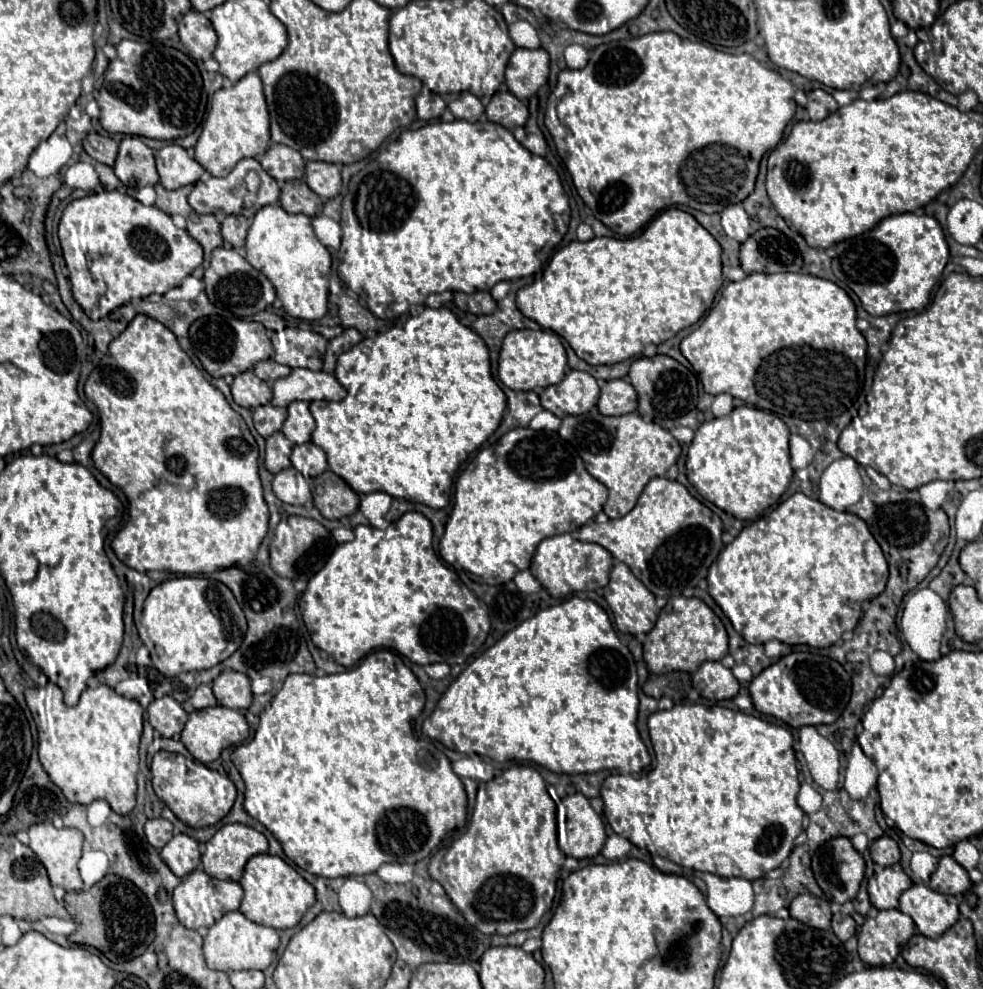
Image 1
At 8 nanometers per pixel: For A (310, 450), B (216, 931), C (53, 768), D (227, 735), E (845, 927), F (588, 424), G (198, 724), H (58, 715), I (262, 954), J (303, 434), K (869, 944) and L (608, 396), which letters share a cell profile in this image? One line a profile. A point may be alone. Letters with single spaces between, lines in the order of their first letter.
A
B I
C H
D G
E
F
J
K
L

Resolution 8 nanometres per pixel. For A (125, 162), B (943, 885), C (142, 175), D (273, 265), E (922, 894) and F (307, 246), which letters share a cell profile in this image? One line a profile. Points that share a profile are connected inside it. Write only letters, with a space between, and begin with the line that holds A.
A C
B
D F
E

